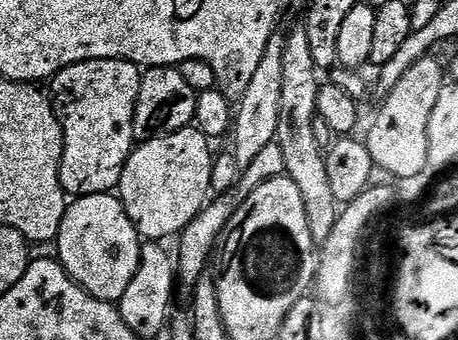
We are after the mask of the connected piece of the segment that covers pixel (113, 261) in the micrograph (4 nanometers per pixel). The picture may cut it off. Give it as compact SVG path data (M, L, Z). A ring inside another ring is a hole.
M116 194L74 198L66 206L56 241L61 266L88 295L116 304L123 293L127 293L127 285L131 285L131 277L135 277L135 269L139 269L143 240Z

